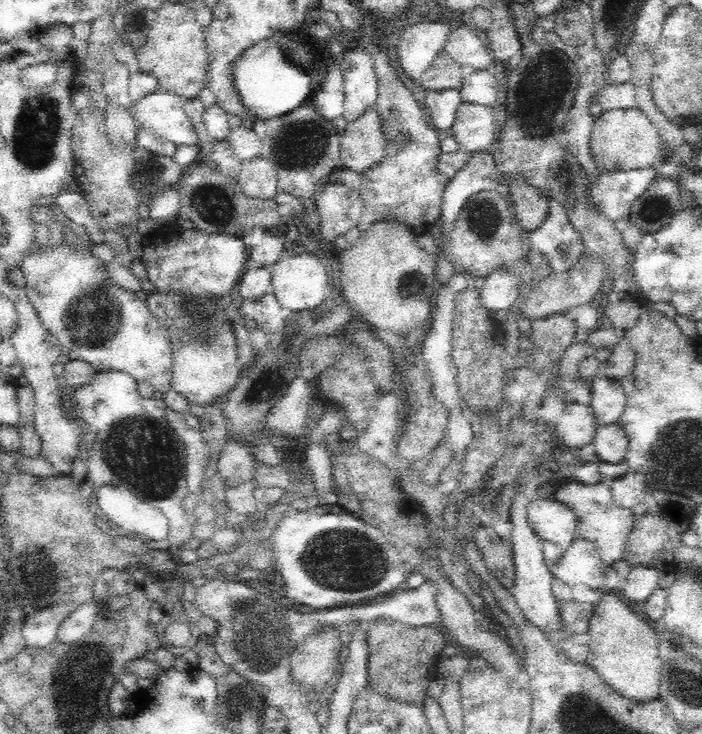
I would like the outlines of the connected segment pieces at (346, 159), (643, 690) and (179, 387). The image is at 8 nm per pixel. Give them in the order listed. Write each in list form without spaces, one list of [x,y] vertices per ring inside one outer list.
[[[376,110],[351,120],[340,134],[341,159],[346,169],[362,174],[384,158],[386,137]]]
[[[604,594],[595,606],[589,620],[590,652],[586,665],[590,666],[614,692],[630,700],[648,702],[660,696],[660,682],[664,674],[662,660],[658,657],[658,636],[648,622],[638,617],[622,596]]]
[[[149,292],[147,302],[149,311],[168,329],[170,335],[170,347],[172,347],[172,378],[171,389],[188,399],[190,404],[201,406],[214,405],[223,396],[226,396],[236,386],[238,378],[242,376],[245,367],[238,368],[238,348],[232,324],[232,317],[224,313],[224,306],[220,302],[226,302],[224,298],[216,300],[212,297],[196,297],[188,293],[178,292]]]

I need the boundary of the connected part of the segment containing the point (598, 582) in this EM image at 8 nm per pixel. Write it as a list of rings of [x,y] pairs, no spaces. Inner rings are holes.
[[[577,536],[551,569],[556,578],[570,586],[582,582],[590,588],[600,588],[604,582],[604,565],[596,545]]]

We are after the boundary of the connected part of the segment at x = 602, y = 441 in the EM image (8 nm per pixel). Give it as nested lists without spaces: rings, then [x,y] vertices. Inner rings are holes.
[[[618,423],[598,424],[593,444],[596,454],[600,456],[600,460],[610,462],[610,464],[618,464],[626,456],[628,435],[626,435],[626,431]]]

